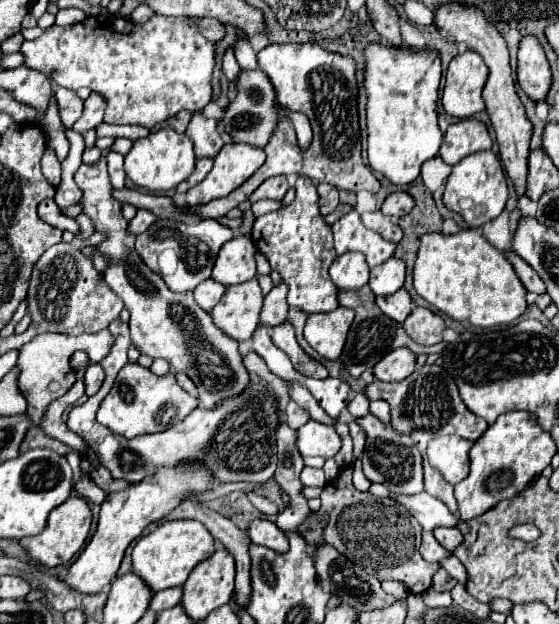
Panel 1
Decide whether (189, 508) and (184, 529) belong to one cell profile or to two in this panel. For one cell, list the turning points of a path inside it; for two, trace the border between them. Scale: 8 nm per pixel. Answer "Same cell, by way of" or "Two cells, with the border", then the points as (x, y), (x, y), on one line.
Two cells, with the border (159, 524), (164, 521), (198, 520), (211, 532), (217, 544)

